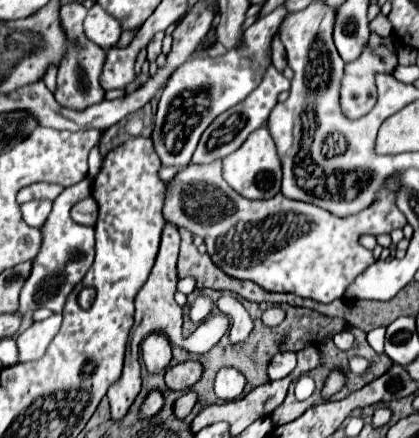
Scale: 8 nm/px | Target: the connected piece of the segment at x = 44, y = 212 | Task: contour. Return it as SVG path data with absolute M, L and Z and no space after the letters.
M34 200L34 202L28 202L28 204L22 204L22 218L28 226L32 228L42 228L46 224L46 218L52 210L52 202L46 202L46 200Z

